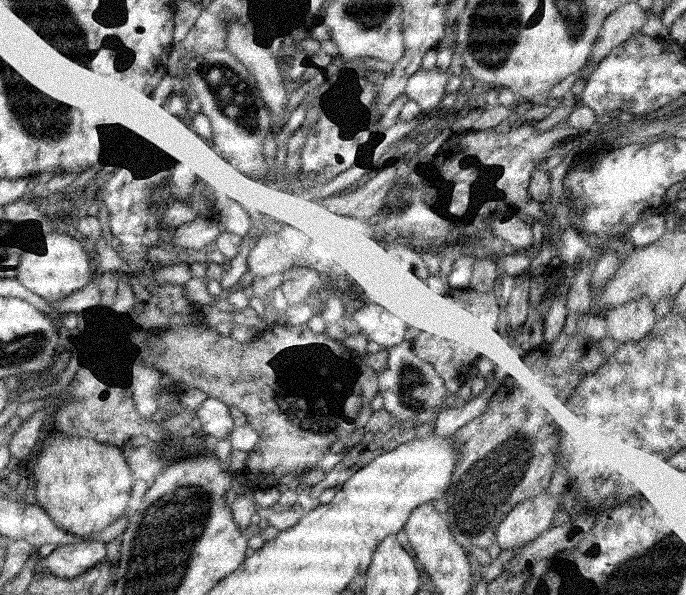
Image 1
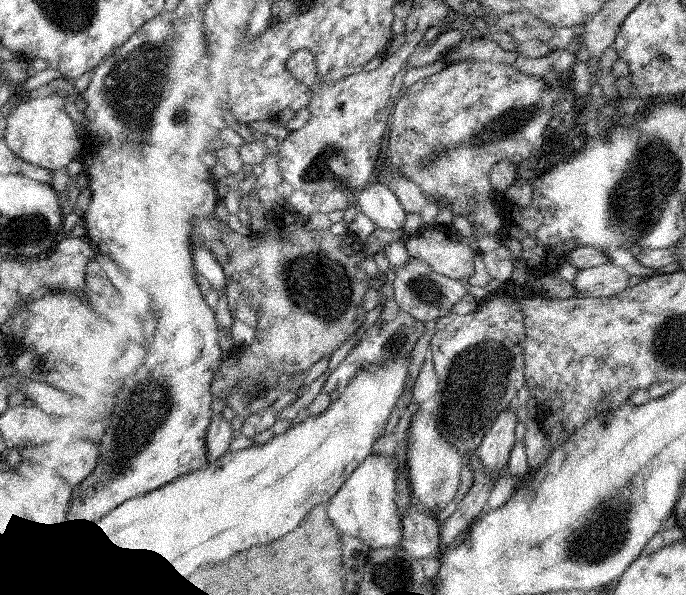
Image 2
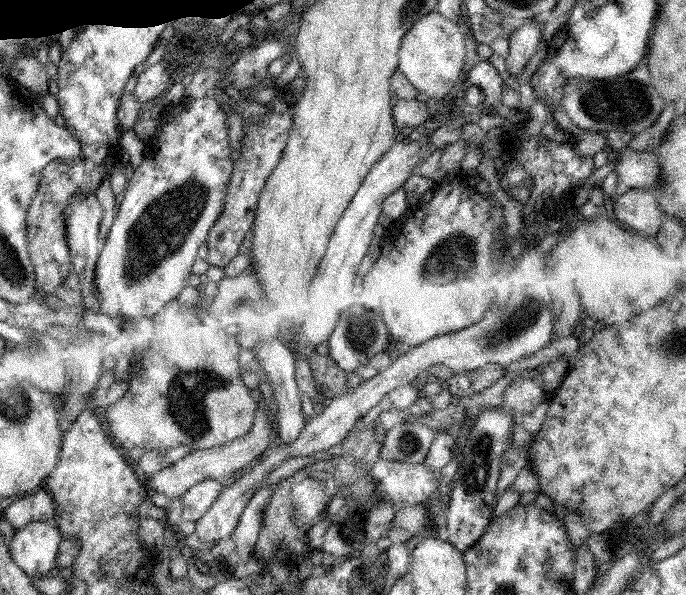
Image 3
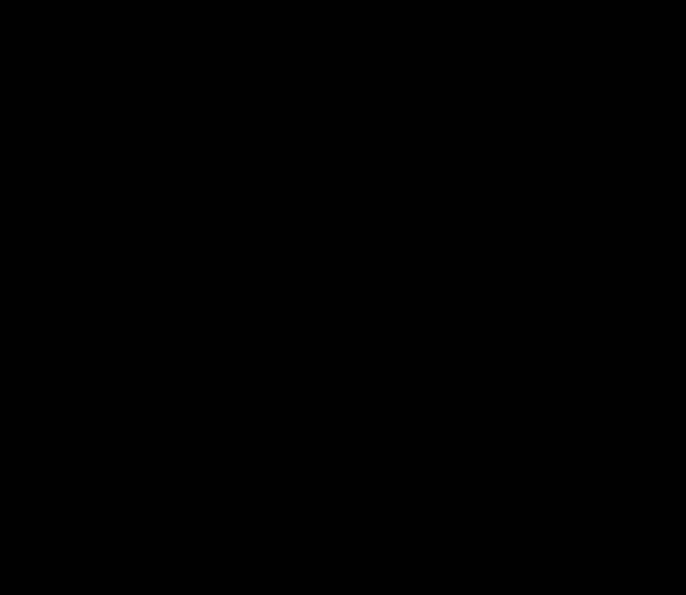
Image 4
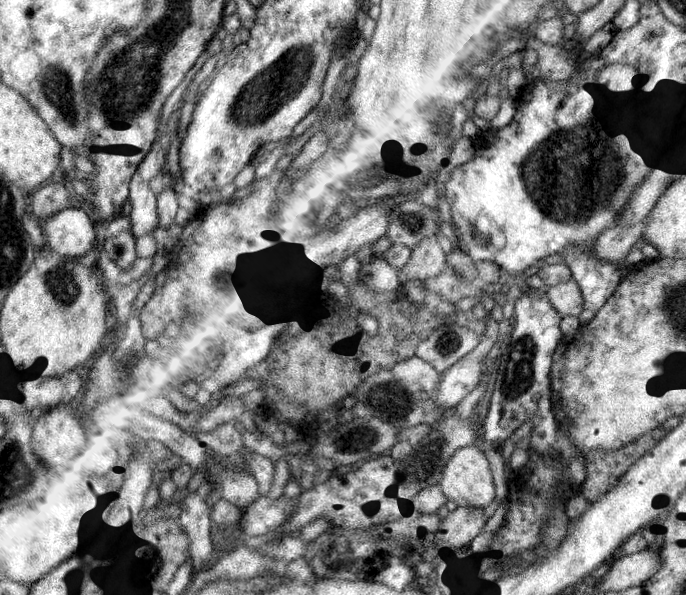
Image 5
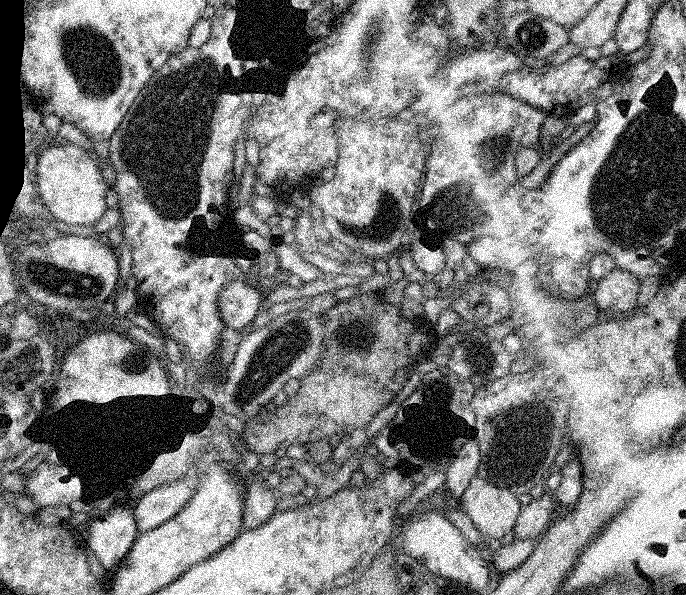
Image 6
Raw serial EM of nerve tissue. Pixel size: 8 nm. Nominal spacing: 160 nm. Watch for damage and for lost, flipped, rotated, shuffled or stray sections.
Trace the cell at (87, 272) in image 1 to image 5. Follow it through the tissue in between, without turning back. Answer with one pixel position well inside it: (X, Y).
(0, 123)

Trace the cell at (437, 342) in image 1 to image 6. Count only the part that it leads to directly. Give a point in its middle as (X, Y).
(484, 305)

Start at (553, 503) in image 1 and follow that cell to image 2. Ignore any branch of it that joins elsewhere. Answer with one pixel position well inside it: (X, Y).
(495, 452)

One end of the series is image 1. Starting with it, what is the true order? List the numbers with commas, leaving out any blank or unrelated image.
1, 2, 6, 5, 3

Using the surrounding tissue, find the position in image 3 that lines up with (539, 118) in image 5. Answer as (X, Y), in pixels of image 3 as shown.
(452, 211)

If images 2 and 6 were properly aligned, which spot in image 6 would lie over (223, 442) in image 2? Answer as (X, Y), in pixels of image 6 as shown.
(274, 489)

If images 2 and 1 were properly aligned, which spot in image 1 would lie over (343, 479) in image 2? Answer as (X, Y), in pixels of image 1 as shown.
(365, 566)

